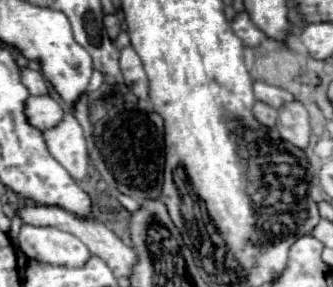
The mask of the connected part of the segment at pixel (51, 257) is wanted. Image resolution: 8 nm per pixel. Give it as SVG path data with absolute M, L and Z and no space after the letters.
M24 224L18 248L30 260L70 268L80 268L92 258L92 252L80 238L58 228L32 228Z

